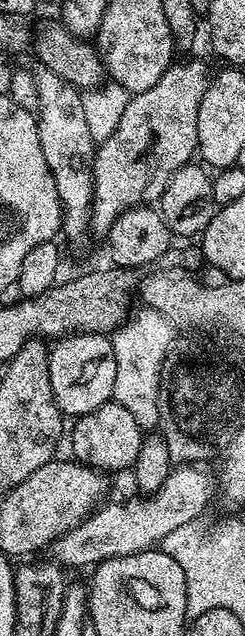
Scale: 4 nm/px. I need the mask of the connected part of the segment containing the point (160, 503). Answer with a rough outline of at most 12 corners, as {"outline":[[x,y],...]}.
{"outline":[[173,468],[155,495],[101,504],[57,537],[61,566],[95,567],[159,546],[218,481]]}

